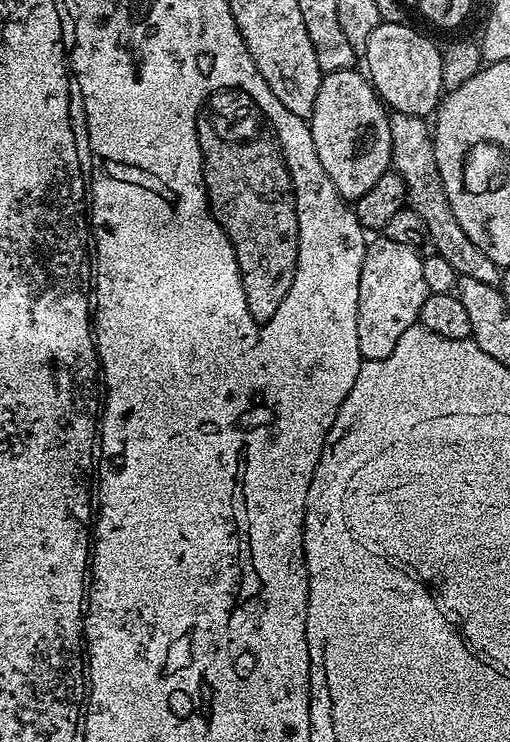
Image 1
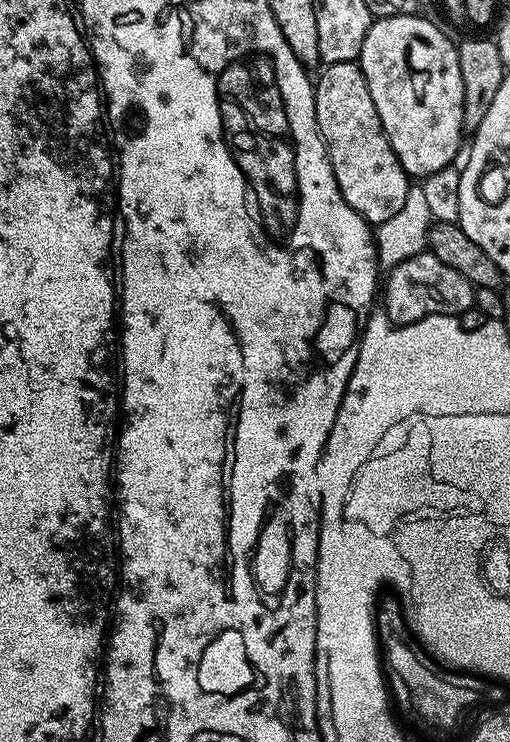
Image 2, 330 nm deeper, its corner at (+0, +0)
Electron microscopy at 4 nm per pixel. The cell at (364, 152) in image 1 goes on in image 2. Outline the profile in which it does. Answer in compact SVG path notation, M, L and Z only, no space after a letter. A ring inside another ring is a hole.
M359 63L330 64L323 69L320 81L315 81L316 121L320 127L320 137L328 148L328 161L334 170L334 178L350 207L369 225L375 226L386 222L393 214L402 210L402 202L406 202L406 194L410 187L410 177L398 162L394 150L384 133L382 122L378 118L378 110L374 106L374 98L370 98L370 90L366 86L366 78L362 74Z

